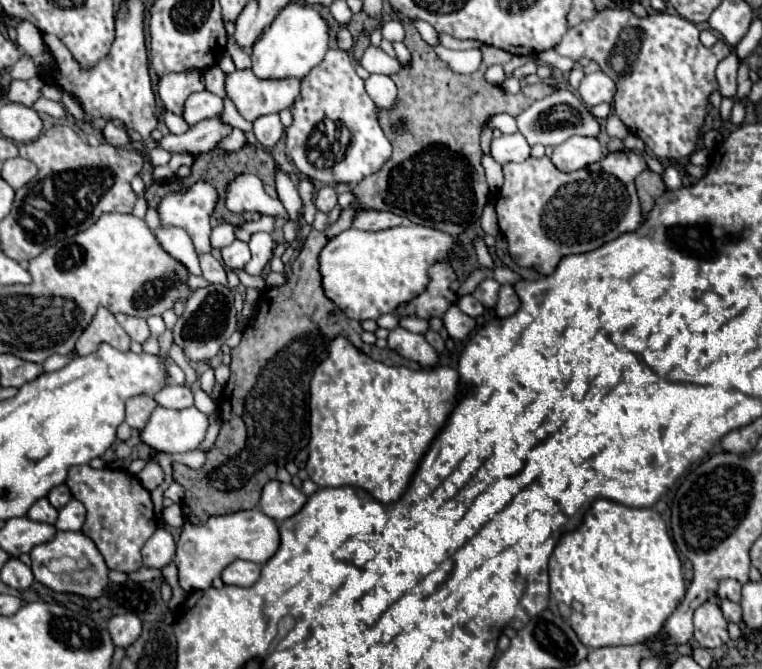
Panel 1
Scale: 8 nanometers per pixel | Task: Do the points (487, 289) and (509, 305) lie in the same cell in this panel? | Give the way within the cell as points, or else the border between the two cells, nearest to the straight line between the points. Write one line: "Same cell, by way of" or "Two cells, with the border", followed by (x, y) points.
Two cells, with the border (491, 311), (496, 307), (496, 304), (498, 303), (501, 285)

